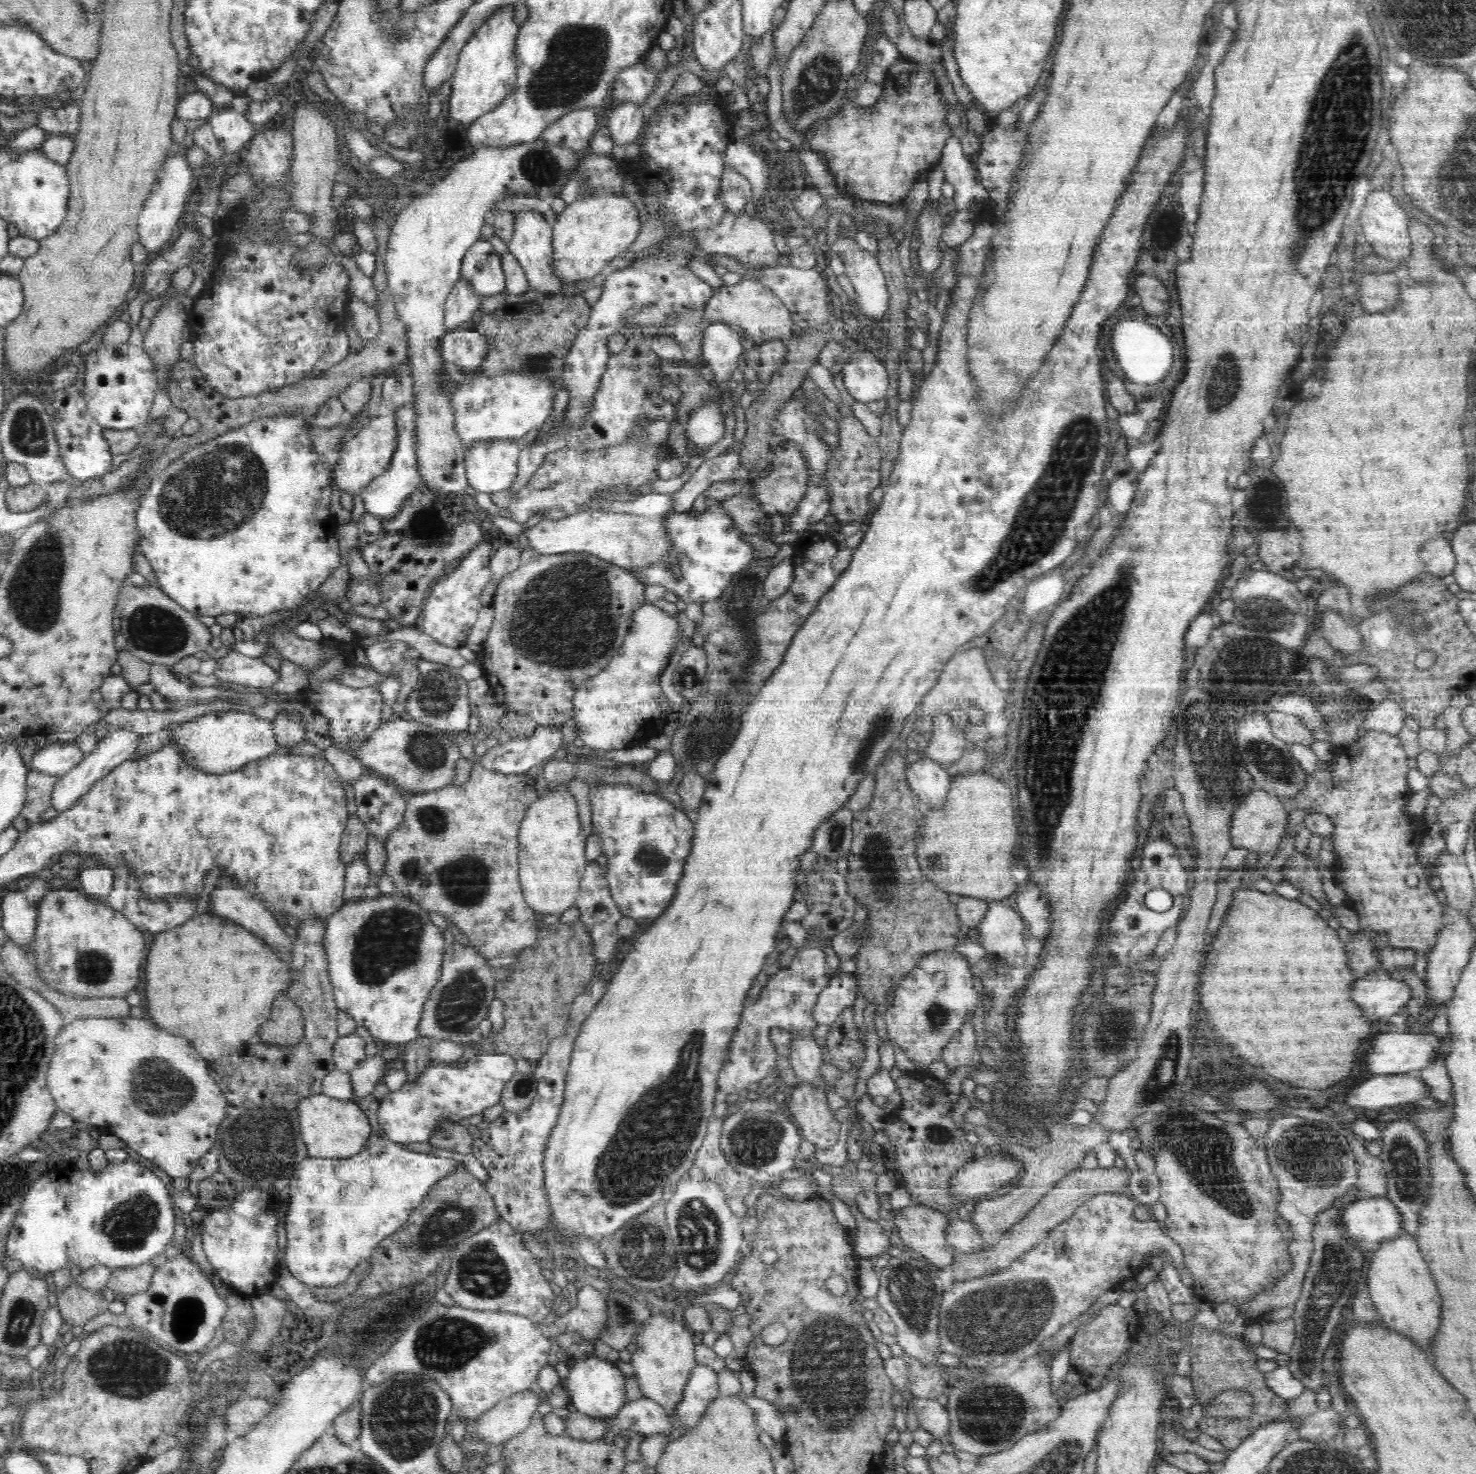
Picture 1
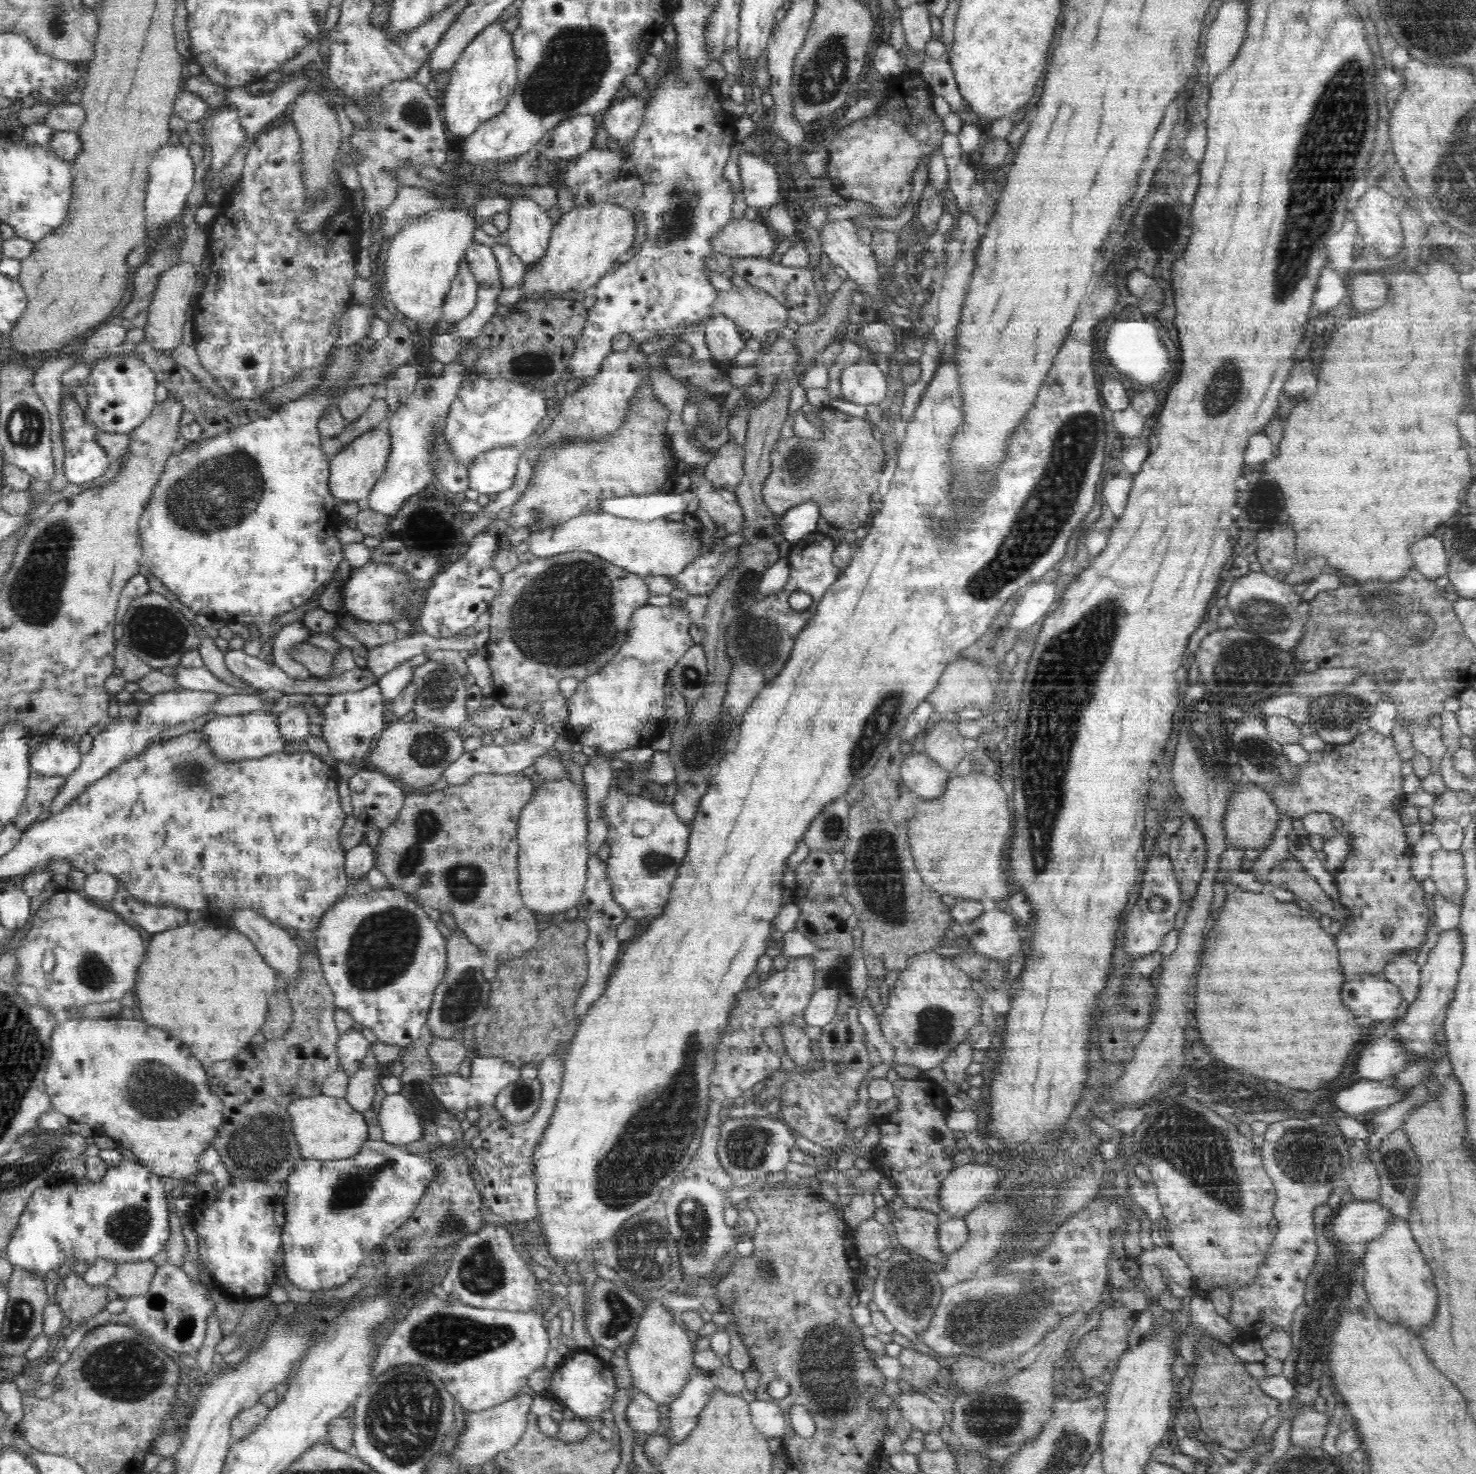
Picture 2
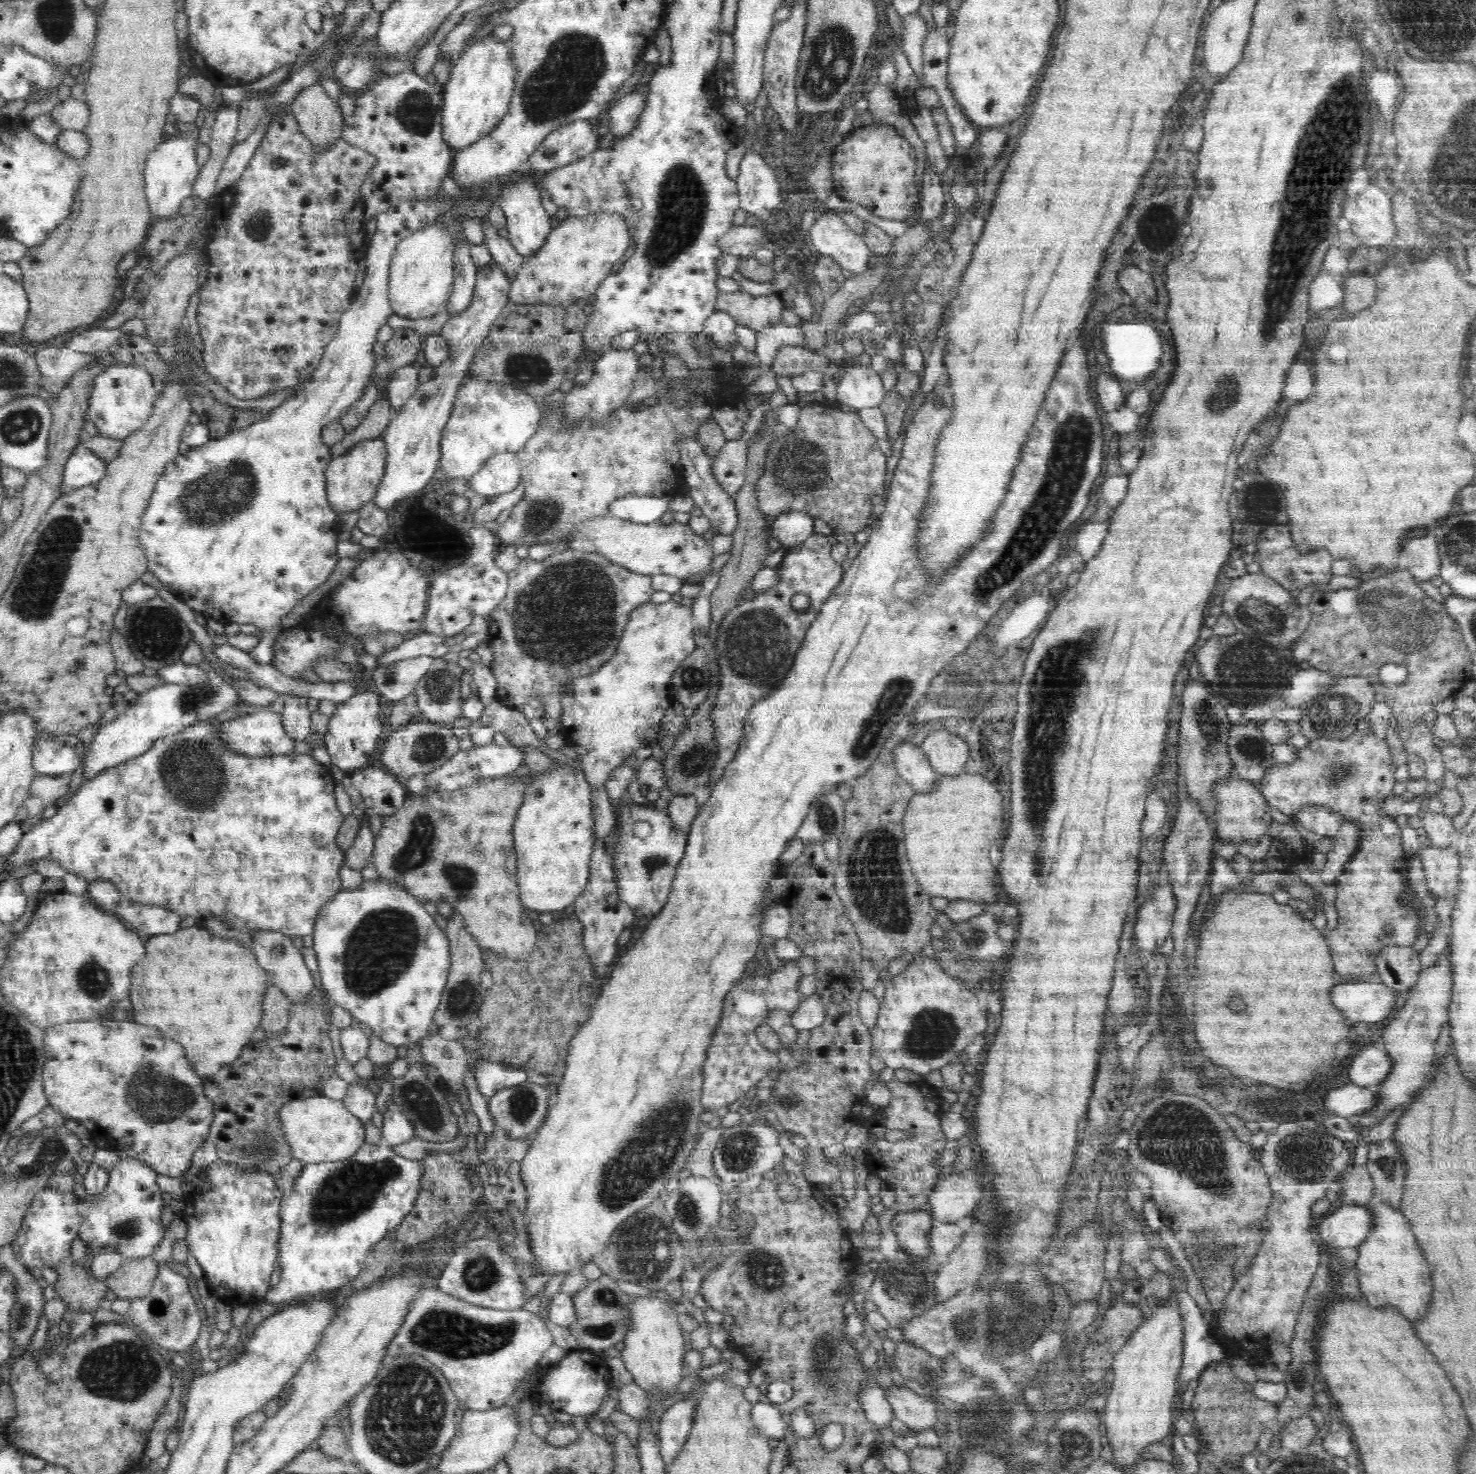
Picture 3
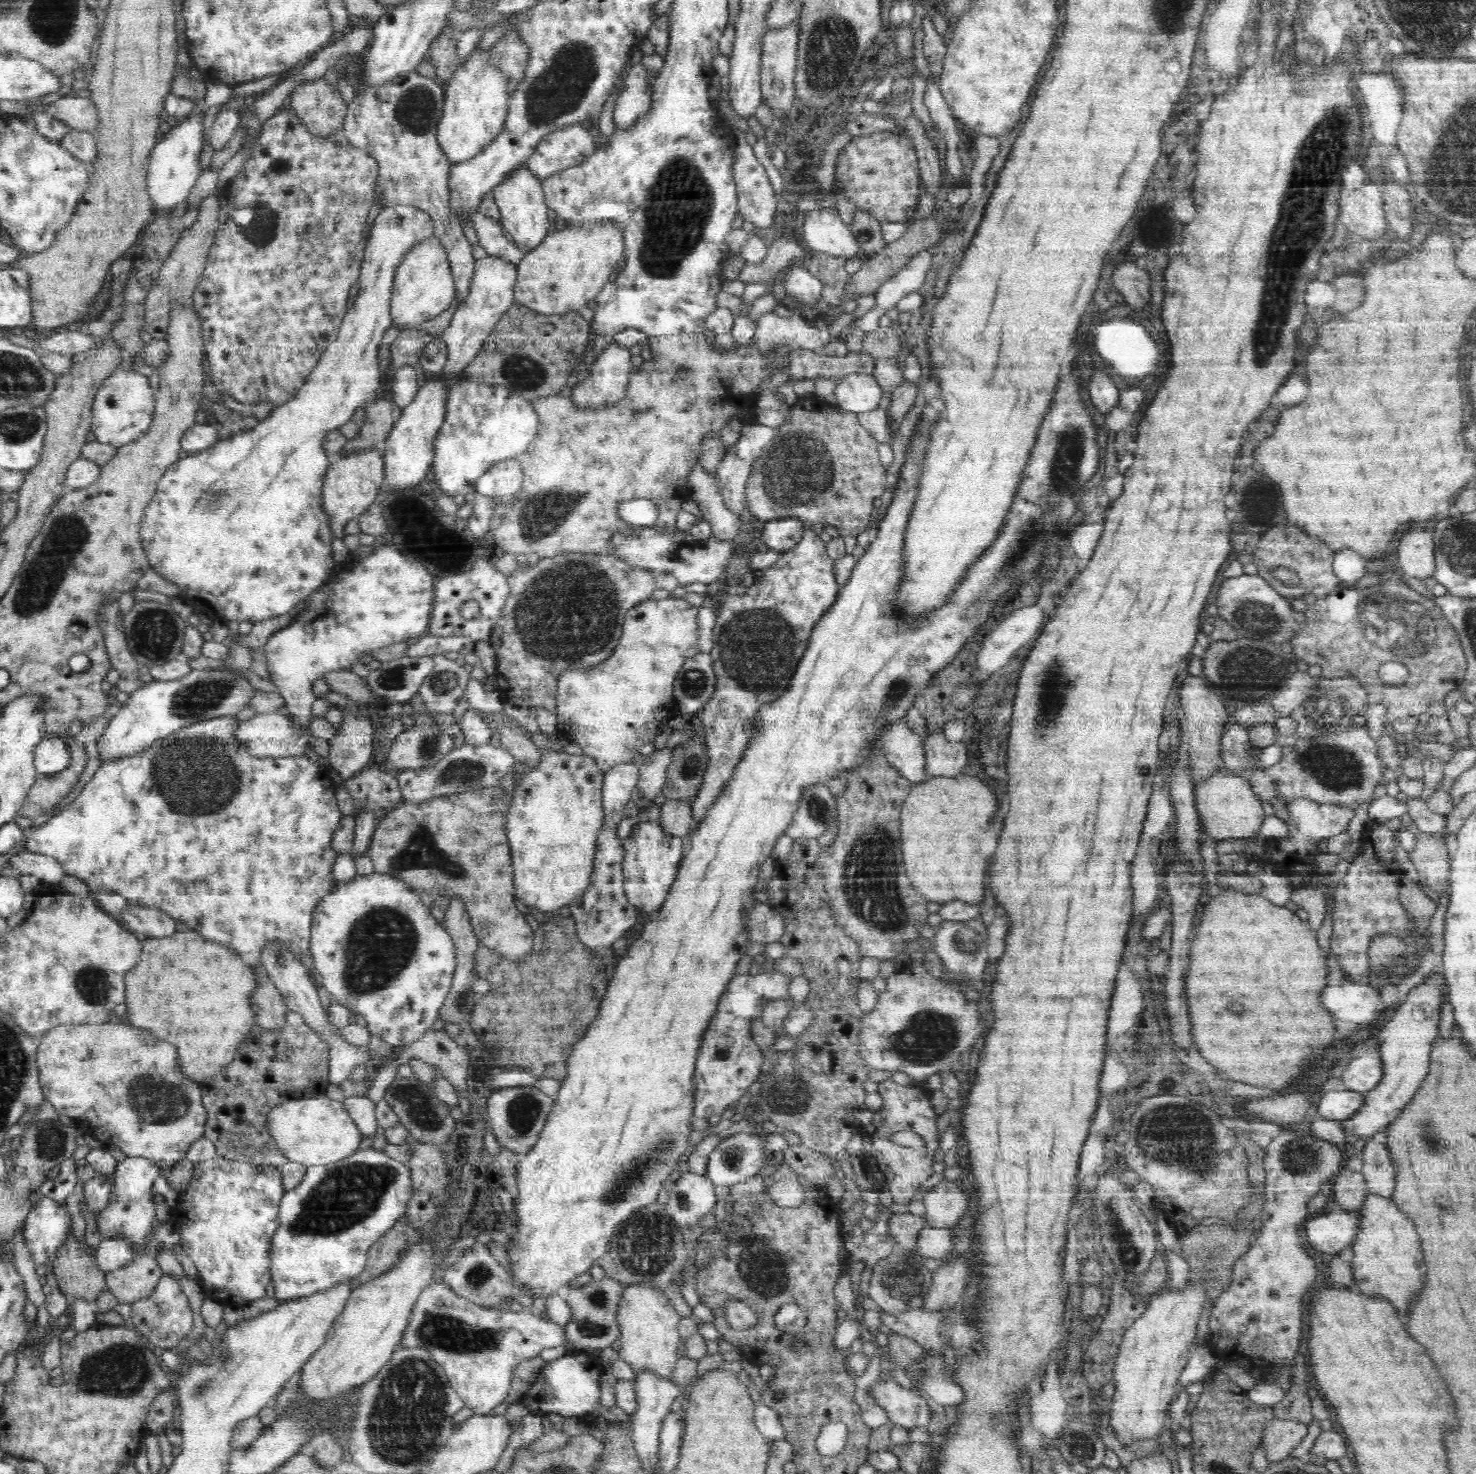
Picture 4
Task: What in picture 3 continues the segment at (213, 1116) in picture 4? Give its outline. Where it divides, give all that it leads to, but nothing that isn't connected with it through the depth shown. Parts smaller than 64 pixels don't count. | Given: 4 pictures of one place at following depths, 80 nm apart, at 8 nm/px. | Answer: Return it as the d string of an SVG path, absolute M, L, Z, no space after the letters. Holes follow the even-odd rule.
M314 988L308 1002L291 1004L288 1024L278 1036L257 1042L250 1041L242 1050L241 1058L223 1065L215 1077L203 1078L203 1091L216 1111L207 1140L216 1145L220 1160L236 1164L248 1172L266 1171L274 1177L279 1177L280 1170L290 1164L293 1158L290 1147L283 1139L280 1108L292 1099L322 1095L324 1084L336 1074L336 1056L330 1039L329 1024L326 1022L328 1011L324 1011L322 1007L326 1006L326 999L321 999L320 994Z

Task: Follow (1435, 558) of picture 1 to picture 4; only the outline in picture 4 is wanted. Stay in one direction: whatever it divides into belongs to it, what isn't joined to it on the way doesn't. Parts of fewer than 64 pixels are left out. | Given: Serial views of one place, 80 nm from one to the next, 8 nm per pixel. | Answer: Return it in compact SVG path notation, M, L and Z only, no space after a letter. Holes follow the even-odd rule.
M1412 524L1398 540L1396 558L1396 565L1406 575L1419 579L1430 577L1435 571L1432 532Z

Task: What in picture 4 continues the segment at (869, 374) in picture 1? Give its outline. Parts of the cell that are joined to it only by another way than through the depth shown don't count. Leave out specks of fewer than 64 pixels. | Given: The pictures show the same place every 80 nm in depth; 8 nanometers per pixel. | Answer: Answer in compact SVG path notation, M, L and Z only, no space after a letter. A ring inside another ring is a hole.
M853 373L837 381L834 396L842 411L857 415L879 408L882 390L873 375Z

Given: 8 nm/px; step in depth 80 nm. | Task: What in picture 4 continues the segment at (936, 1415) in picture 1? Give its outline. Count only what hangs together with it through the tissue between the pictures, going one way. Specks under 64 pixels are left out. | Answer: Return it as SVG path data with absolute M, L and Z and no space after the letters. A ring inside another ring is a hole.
M879 1381L870 1388L873 1404L885 1408L889 1420L905 1429L926 1426L930 1422L930 1402L922 1394L902 1388L895 1381Z

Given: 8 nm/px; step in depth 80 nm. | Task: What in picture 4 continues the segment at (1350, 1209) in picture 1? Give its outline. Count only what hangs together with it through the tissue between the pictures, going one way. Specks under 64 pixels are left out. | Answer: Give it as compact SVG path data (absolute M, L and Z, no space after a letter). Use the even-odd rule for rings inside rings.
M1358 1211L1318 1214L1306 1220L1305 1239L1320 1254L1339 1253L1354 1242L1359 1222Z

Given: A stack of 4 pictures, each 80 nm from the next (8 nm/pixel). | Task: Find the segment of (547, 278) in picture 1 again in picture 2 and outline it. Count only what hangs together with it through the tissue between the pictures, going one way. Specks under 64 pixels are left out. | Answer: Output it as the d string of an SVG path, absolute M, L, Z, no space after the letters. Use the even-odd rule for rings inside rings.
M516 196L508 207L507 245L516 256L531 267L544 256L554 228L546 210L528 196Z

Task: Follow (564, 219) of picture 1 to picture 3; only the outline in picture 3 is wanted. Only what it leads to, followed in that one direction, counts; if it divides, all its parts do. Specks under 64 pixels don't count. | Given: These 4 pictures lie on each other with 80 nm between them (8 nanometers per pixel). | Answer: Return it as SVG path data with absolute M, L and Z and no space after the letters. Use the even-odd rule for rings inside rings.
M594 212L586 216L568 215L549 232L536 254L524 259L510 284L508 300L516 304L540 306L570 305L582 298L591 301L600 282L623 258L630 240L630 230L621 214Z

